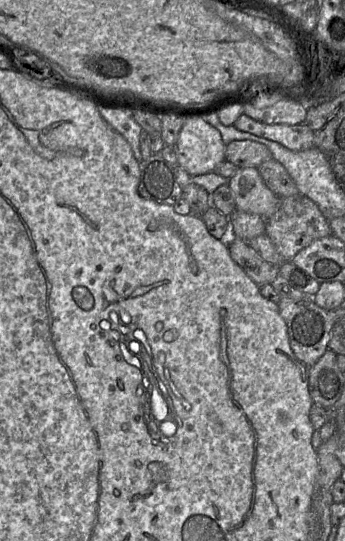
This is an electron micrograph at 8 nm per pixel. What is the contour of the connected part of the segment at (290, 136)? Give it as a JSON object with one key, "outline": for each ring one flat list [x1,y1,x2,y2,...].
{"outline":[[242,113,233,126,240,131,277,142,292,151,302,151,314,146,313,131,305,124,266,124]]}

